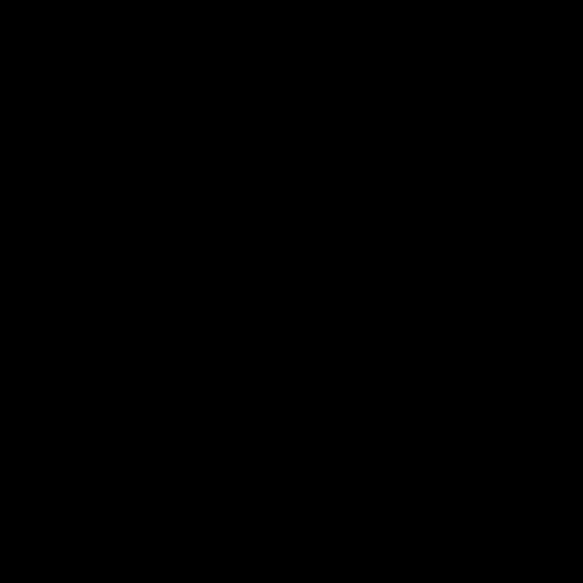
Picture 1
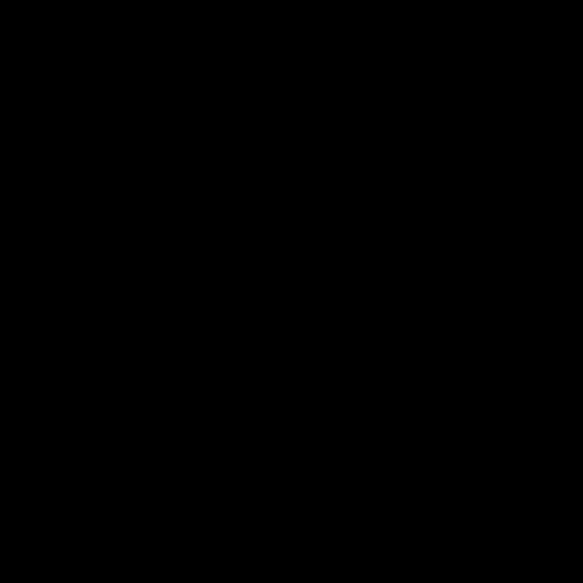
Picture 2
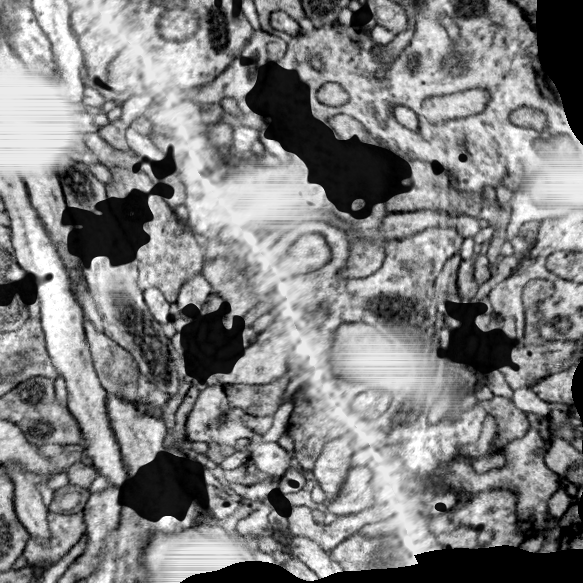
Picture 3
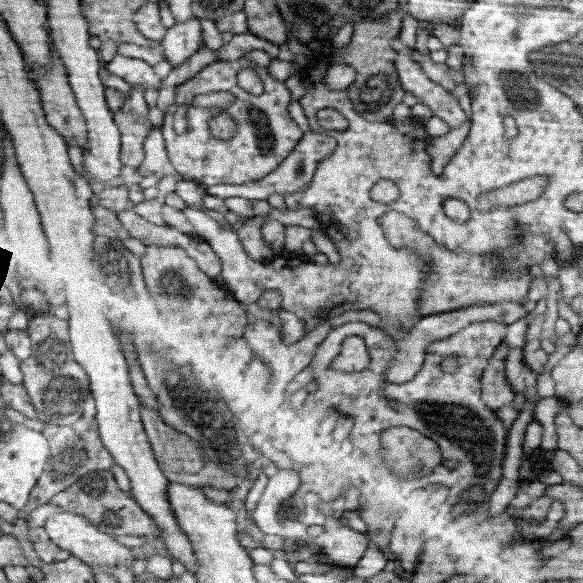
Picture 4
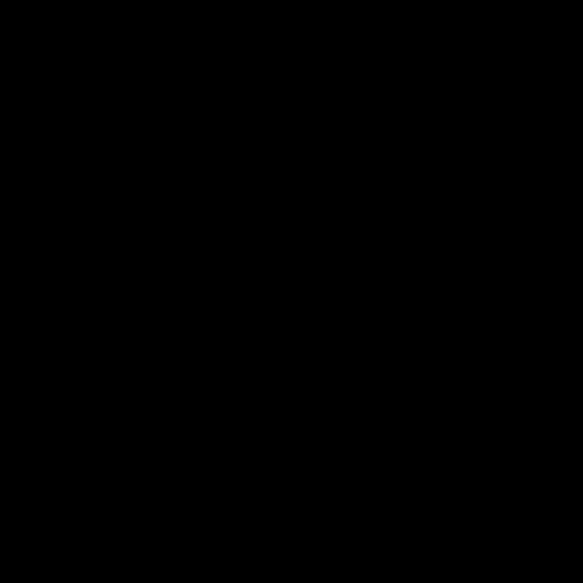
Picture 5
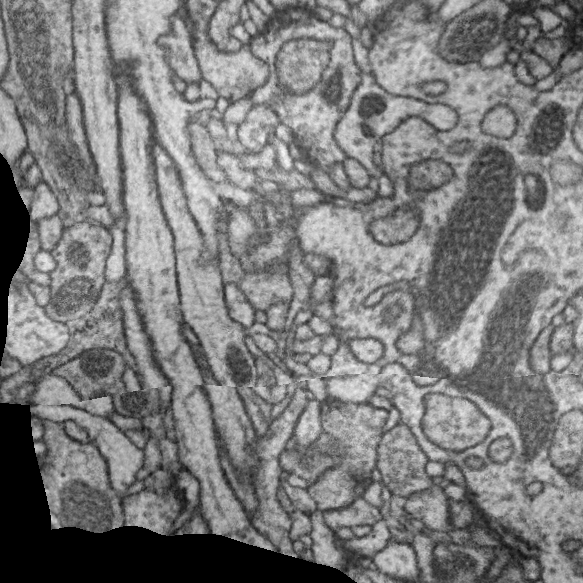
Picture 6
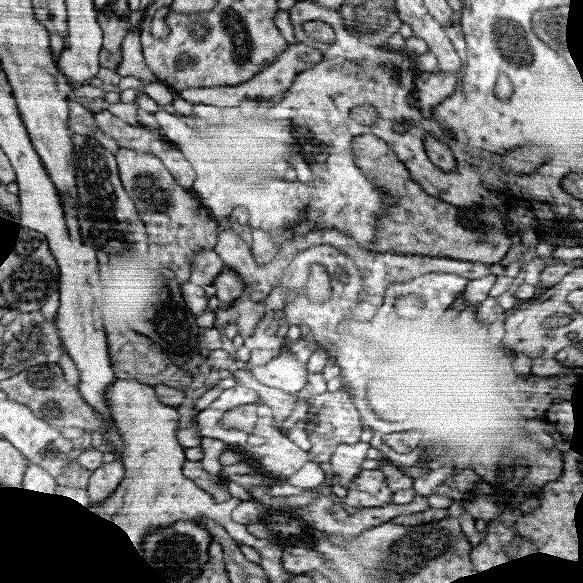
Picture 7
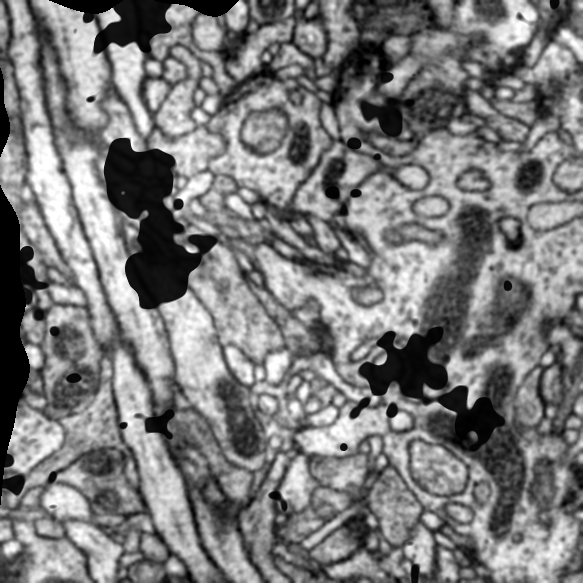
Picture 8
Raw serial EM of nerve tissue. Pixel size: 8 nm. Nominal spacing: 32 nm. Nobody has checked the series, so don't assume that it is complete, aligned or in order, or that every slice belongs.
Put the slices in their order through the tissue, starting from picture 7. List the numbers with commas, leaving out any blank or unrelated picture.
7, 4, 3, 8, 6

